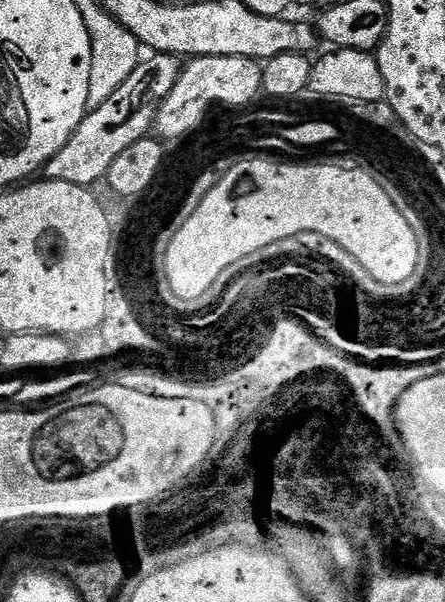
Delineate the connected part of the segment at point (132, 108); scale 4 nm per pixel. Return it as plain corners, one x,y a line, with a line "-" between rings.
152,53
141,58
130,77
96,111
85,115
78,129
74,129
70,141
66,141
66,145
62,145
62,149
58,149
58,153
54,153
54,157
44,164
43,178
87,188
99,179
101,182
107,176
110,165
118,161
118,156
153,130
158,109
162,101
170,97
170,89
178,85
181,70
182,59
179,55

